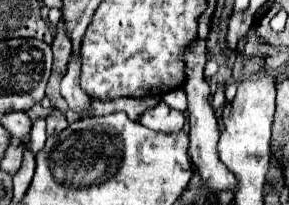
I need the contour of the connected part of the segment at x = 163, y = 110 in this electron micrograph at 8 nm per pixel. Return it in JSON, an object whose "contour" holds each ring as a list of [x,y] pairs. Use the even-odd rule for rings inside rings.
{"contour":[[[159,102],[153,110],[147,110],[139,122],[157,132],[177,132],[185,124],[185,112],[169,108],[165,102]]]}

